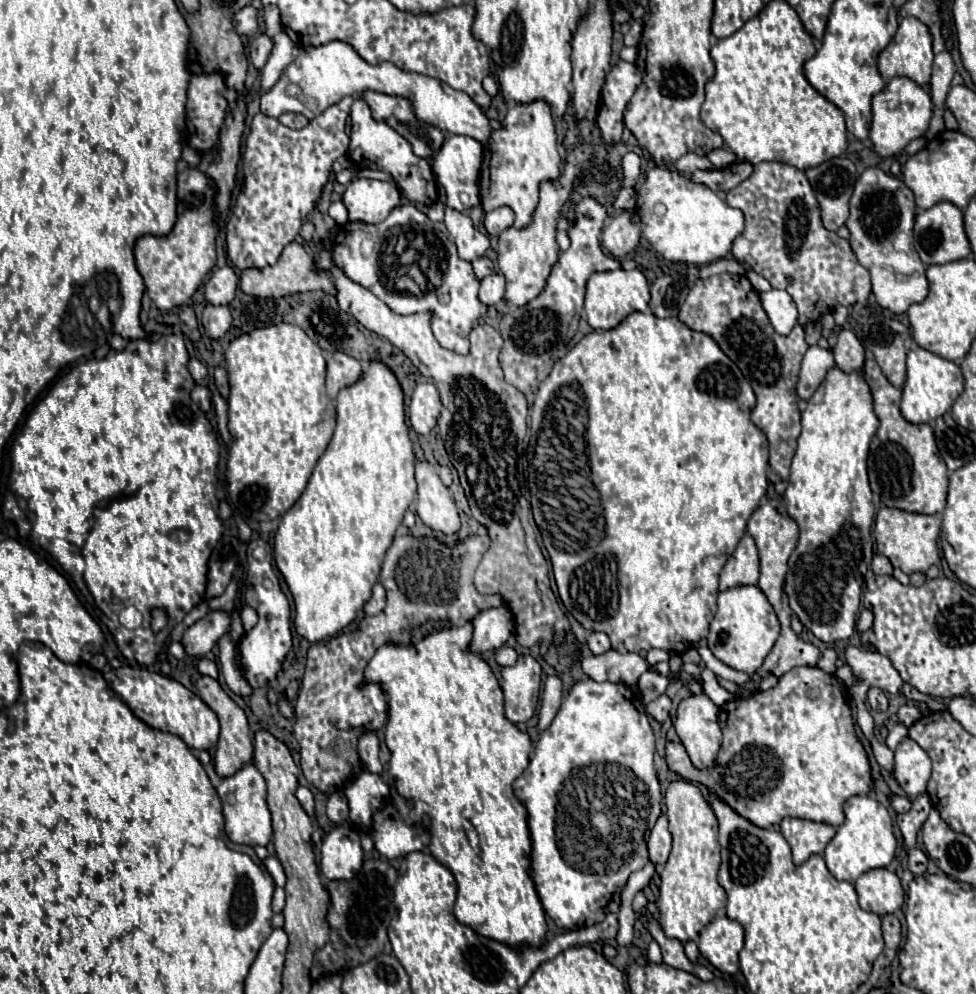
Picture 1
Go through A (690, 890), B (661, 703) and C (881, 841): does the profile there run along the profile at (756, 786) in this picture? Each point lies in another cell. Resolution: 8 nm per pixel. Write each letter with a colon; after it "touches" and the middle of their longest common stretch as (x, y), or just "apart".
A: touches (689, 781)
B: apart
C: touches (844, 803)

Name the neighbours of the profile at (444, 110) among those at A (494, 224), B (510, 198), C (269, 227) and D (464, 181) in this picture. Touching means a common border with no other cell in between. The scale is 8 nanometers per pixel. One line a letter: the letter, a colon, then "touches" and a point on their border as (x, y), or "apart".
A: apart
B: touches (489, 139)
C: touches (331, 105)
D: touches (469, 137)

